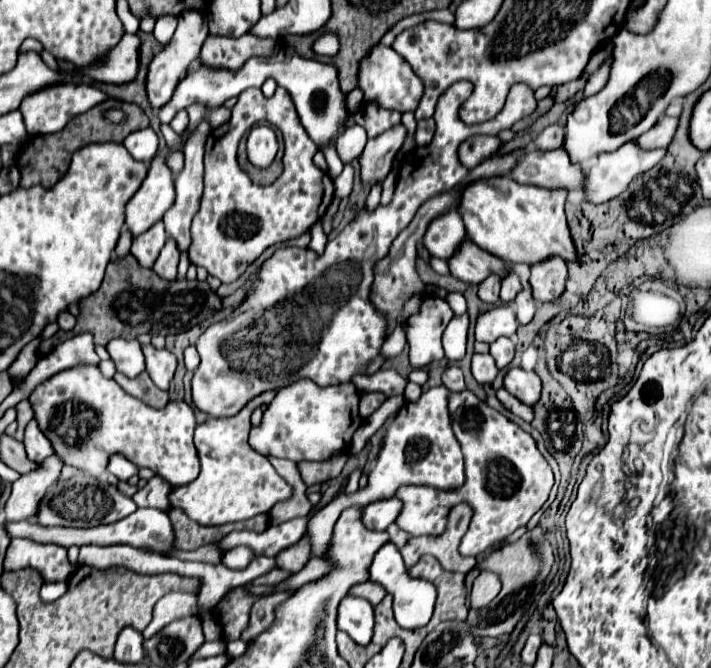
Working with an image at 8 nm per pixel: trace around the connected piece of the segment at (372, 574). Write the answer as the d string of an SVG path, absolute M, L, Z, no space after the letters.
M387 542L373 558L373 564L369 566L369 580L381 584L387 594L393 596L393 612L395 612L395 620L401 628L421 628L429 622L433 608L435 608L435 600L437 600L437 590L431 582L427 580L417 580L417 578L409 578L409 572L403 564L403 558L397 550L397 546L393 542Z

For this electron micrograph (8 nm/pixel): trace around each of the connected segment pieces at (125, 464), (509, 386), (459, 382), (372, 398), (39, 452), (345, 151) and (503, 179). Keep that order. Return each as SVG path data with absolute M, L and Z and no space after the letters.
M115 454L115 456L109 458L107 470L109 470L111 474L115 474L115 476L117 476L119 480L123 480L123 482L127 482L131 476L135 476L135 474L139 472L139 468L133 466L133 462L129 462L129 460L127 460L125 456L121 456L121 454Z
M513 368L505 376L505 390L511 392L521 402L533 406L541 398L541 378L535 372L525 372L523 368Z
M451 366L451 368L443 374L443 384L445 384L451 392L461 392L461 390L465 390L463 372L461 372L457 366Z
M365 392L365 394L361 394L361 406L359 406L361 418L369 418L383 402L385 402L383 392Z
M31 420L27 430L25 430L25 450L27 450L27 458L33 460L33 462L43 462L47 456L53 454L53 448L51 448L51 442L43 436L43 432L39 430L37 422Z
M351 126L337 138L337 154L343 162L357 160L361 156L361 150L367 144L367 134L361 126Z
M499 176L499 178L489 178L483 182L479 180L479 182L469 184L463 190L459 212L463 214L467 236L479 248L495 254L497 258L501 258L505 262L533 266L533 264L543 262L545 258L553 258L553 256L559 256L565 262L579 262L577 248L575 248L575 242L571 240L571 232L569 232L565 210L563 210L565 196L567 196L565 190L545 190L545 188L537 188L537 186L525 186L525 184L511 180L509 176Z

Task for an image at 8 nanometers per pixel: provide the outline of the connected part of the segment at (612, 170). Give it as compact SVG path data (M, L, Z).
M635 140L623 144L615 152L599 154L595 164L589 168L589 184L587 184L585 200L593 202L593 204L603 204L603 202L609 202L613 198L621 196L639 174L645 174L653 166L657 166L665 158L665 154L667 154L667 148L661 148L661 150L641 150Z

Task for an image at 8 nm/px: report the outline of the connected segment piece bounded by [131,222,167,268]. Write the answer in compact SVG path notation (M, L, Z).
M157 222L145 234L135 238L135 242L131 246L131 254L137 258L137 262L141 266L151 268L153 262L157 260L157 254L165 246L165 242L167 242L167 234L163 230L163 222Z

